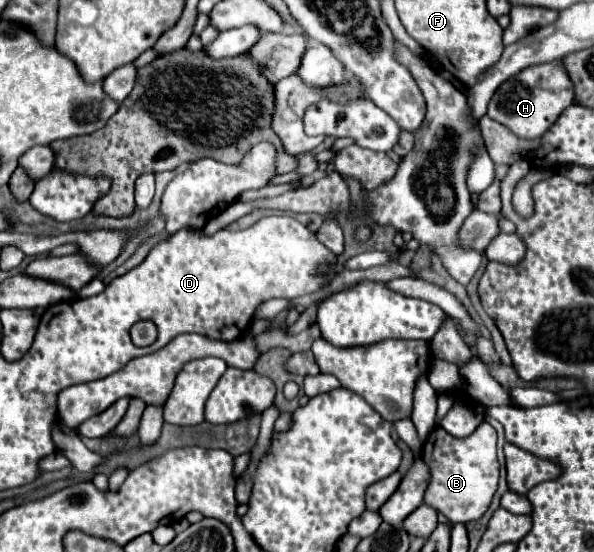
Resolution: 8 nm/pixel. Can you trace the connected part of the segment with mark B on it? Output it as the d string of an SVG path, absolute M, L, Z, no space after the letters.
M486 420L464 439L450 437L442 429L432 429L422 447L422 459L432 473L432 481L424 497L426 505L440 511L452 523L470 523L486 513L498 487L496 431Z

